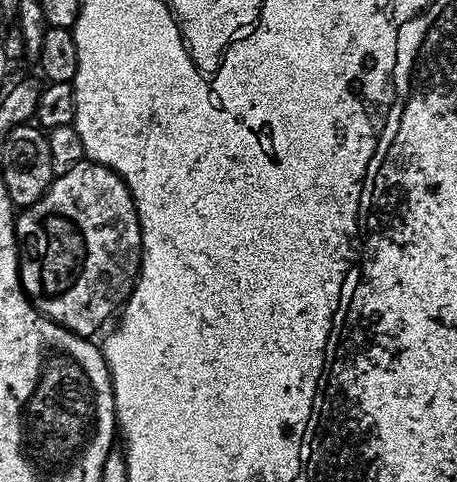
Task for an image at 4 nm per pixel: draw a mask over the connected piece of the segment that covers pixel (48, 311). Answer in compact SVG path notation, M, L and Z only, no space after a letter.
M81 161L69 166L66 173L53 178L44 196L16 215L20 286L41 315L76 335L95 336L95 331L127 303L140 274L141 245L140 222L130 189L118 173L100 163Z

